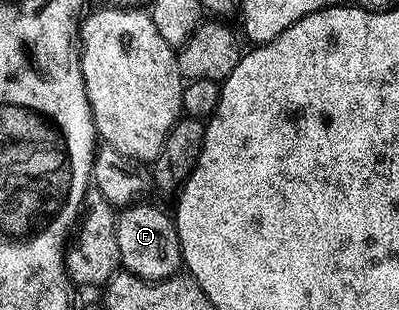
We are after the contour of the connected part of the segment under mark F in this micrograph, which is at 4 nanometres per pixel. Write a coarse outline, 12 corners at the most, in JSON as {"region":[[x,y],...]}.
{"region":[[149,201],[117,211],[121,269],[149,282],[183,269],[174,219]]}

